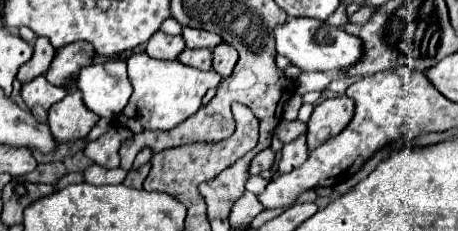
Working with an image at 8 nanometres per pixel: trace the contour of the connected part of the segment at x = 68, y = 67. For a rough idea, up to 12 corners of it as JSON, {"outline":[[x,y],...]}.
{"outline":[[85,41],[57,51],[45,79],[67,87],[81,67],[93,63],[95,49]]}

